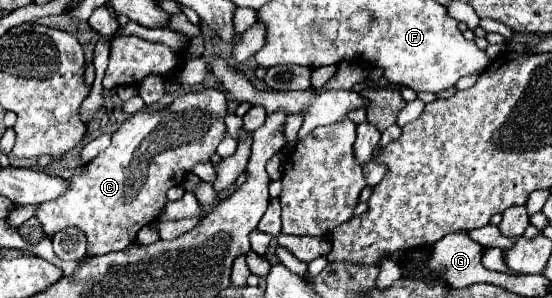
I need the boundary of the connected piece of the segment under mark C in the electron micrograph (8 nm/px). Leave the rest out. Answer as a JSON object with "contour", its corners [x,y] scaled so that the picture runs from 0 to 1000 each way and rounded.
{"contour":[[[371,292],[332,312],[292,372],[252,372],[237,386],[205,453],[201,487],[183,507],[150,587],[129,594],[129,628],[103,674],[67,701],[67,735],[85,789],[118,762],[143,762],[161,809],[161,856],[190,856],[230,836],[255,762],[288,728],[303,681],[303,641],[328,621],[357,547],[375,547],[408,460],[411,326],[404,305]]]}

